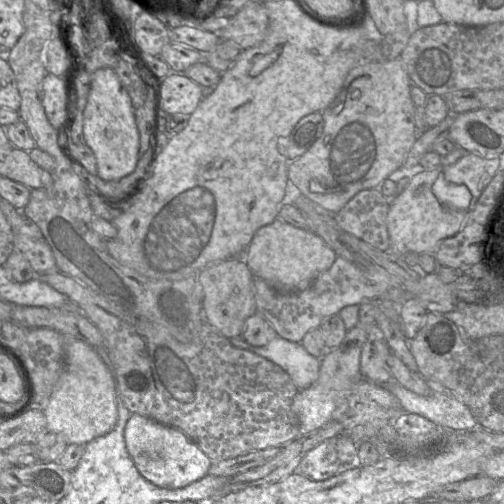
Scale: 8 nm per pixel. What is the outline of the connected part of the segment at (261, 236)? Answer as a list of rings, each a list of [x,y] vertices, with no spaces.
[[[280,219],[256,231],[242,259],[254,277],[265,280],[282,293],[297,293],[309,288],[320,273],[328,270],[337,255],[312,231],[297,228]]]

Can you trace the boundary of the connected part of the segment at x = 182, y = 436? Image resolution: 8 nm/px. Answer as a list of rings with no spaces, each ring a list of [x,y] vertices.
[[[131,414],[128,419],[124,439],[127,452],[138,472],[158,487],[185,487],[205,477],[212,464],[212,460],[184,432],[138,414]]]

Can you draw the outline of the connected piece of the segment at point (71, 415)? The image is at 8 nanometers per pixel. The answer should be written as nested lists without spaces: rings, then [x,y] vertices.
[[[65,338],[65,364],[42,410],[46,430],[61,435],[66,443],[86,445],[109,433],[118,419],[118,391],[112,370],[95,348],[74,338]]]

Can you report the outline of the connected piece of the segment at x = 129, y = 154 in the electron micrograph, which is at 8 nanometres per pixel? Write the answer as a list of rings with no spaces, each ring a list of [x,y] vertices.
[[[100,68],[92,75],[90,91],[83,113],[85,143],[93,151],[98,176],[106,181],[117,181],[134,173],[141,158],[140,135],[135,119],[135,109],[128,91],[113,69]]]

